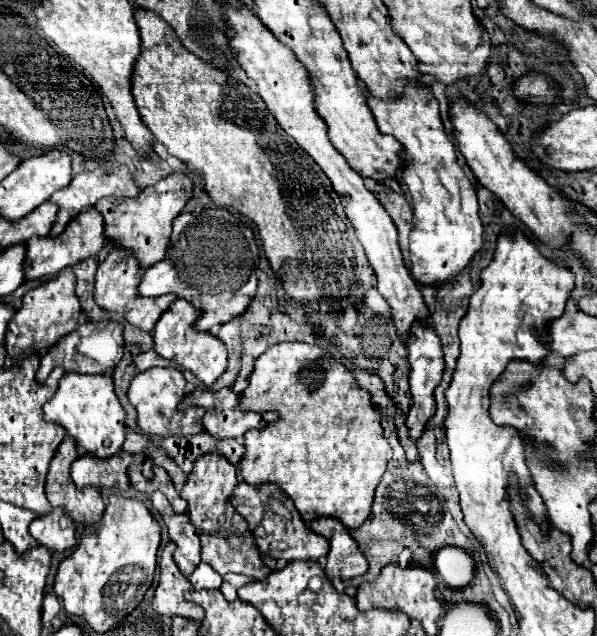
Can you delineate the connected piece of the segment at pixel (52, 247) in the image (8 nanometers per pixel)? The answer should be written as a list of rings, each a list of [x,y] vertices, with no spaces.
[[[88,208],[76,216],[76,220],[70,220],[64,232],[56,238],[48,240],[28,240],[26,244],[26,260],[24,260],[24,276],[26,280],[34,280],[40,276],[52,276],[68,266],[74,266],[90,256],[96,256],[106,246],[104,240],[104,224],[98,224],[98,212],[96,208]]]

